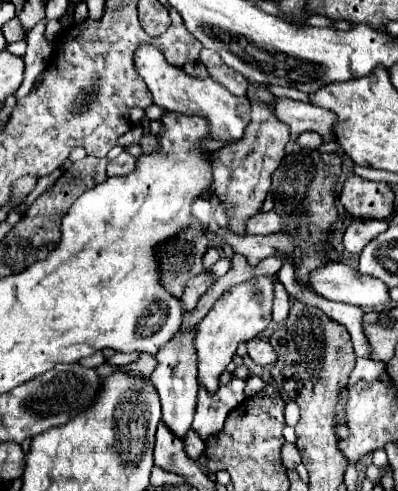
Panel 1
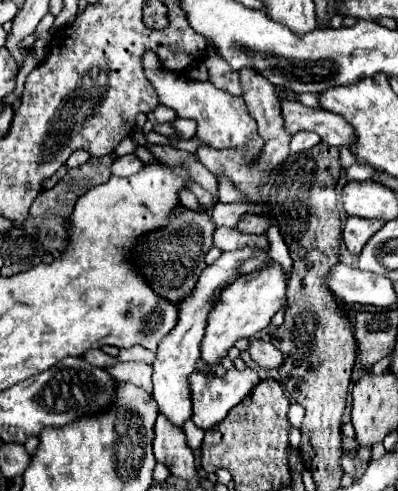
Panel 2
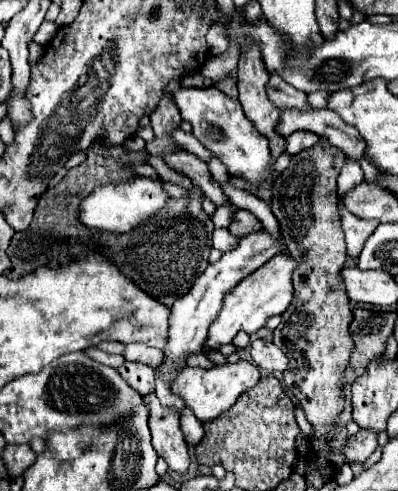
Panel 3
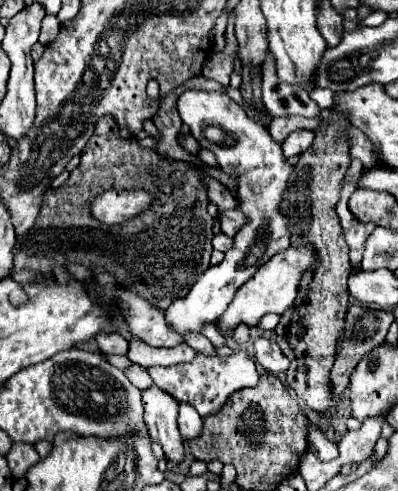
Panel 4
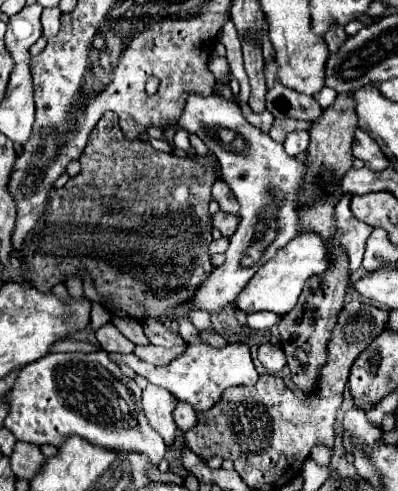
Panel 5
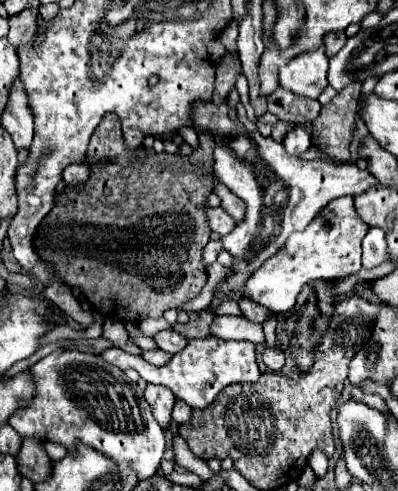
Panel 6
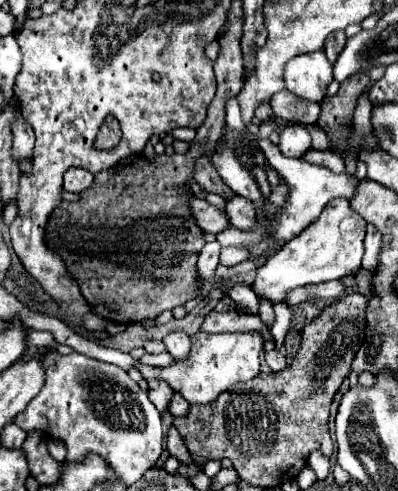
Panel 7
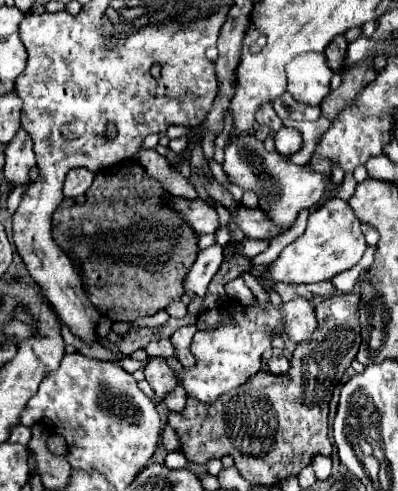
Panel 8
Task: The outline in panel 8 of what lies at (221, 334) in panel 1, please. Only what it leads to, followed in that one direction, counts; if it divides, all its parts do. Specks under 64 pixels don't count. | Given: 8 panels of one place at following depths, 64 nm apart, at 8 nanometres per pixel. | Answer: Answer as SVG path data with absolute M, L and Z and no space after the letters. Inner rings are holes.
M334 198L334 200L328 200L324 208L310 214L306 232L280 252L280 256L264 270L260 280L266 290L272 290L274 284L278 282L310 284L310 282L332 280L336 274L356 266L364 250L366 250L366 242L360 230L360 220L344 200Z

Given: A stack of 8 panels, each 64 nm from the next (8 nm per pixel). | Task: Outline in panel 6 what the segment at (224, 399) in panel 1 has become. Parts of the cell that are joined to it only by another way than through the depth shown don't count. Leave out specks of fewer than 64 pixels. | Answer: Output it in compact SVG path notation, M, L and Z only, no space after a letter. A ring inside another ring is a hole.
M204 338L204 340L190 340L184 350L180 350L172 360L158 368L148 364L142 356L126 354L118 348L108 348L102 352L102 358L118 368L134 368L146 382L162 384L174 392L176 398L184 400L192 408L206 408L210 406L222 388L236 384L236 382L256 382L260 378L260 370L256 364L256 346L252 342L236 342L236 340L222 340L222 338Z

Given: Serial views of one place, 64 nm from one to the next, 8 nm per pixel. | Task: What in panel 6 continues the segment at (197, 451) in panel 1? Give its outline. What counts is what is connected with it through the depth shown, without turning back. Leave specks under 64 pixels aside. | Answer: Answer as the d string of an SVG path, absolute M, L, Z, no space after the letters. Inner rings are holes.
M176 400L174 410L172 410L172 420L178 424L188 424L190 418L192 418L192 408L188 404L184 404L182 400Z

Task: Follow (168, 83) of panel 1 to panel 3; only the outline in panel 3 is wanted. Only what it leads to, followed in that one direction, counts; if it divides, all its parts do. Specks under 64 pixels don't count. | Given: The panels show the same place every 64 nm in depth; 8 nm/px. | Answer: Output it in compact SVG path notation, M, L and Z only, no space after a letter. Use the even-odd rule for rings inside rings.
M170 80L166 92L174 96L174 104L178 106L182 120L192 124L192 134L228 168L232 176L246 178L252 184L260 184L272 178L274 160L268 148L268 138L262 136L252 120L242 112L240 100L230 98L218 88L182 88L178 80Z

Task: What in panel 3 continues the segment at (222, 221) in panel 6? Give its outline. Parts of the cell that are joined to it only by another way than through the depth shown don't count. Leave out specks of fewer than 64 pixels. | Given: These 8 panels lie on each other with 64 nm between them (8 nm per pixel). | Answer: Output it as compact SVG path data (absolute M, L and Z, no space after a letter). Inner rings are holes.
M238 210L228 230L234 236L246 236L248 232L256 232L256 228L262 228L260 220L252 212L248 212L248 210Z

